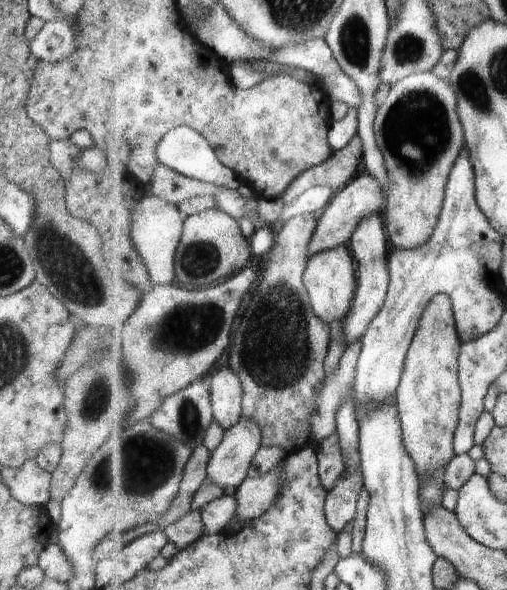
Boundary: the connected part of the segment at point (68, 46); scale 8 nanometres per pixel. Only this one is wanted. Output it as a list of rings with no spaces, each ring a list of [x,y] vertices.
[[[67,21],[45,22],[43,30],[30,42],[30,51],[41,62],[61,62],[76,49],[76,38]]]

